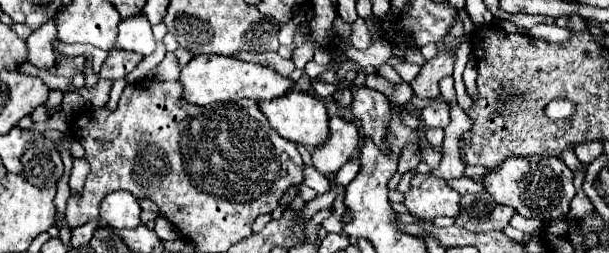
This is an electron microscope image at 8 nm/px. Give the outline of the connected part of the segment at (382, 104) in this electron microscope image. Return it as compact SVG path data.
M349 85L351 89L351 113L361 121L363 133L375 137L375 141L383 141L383 133L387 131L387 117L389 117L389 101L377 89L367 85Z

